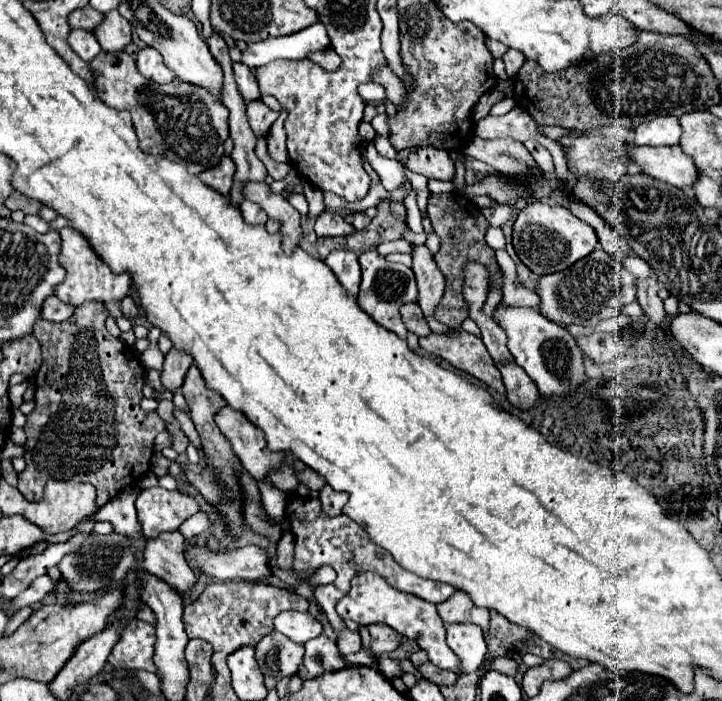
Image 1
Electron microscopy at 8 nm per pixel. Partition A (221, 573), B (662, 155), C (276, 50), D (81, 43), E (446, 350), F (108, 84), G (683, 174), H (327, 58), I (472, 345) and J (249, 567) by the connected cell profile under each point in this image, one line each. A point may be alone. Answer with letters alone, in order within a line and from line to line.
A J
B G
C
D
E I
F
H

